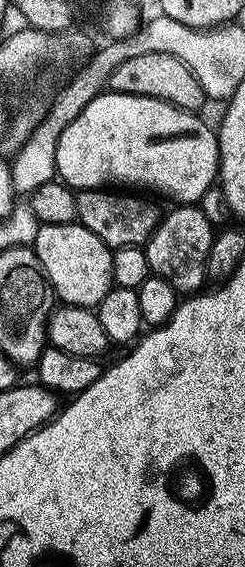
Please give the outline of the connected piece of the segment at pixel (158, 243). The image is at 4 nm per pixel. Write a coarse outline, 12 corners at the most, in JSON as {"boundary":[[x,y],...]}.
{"boundary":[[196,205],[160,219],[144,250],[179,294],[206,285],[215,228]]}

